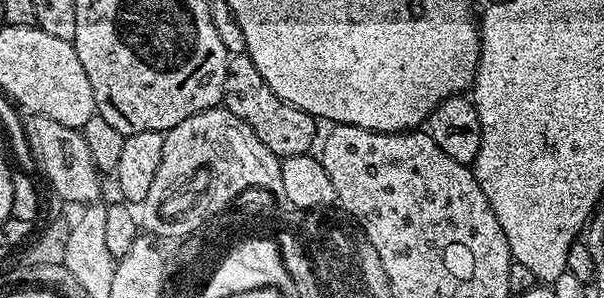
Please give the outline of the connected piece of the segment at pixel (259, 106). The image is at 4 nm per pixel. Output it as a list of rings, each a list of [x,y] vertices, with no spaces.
[[[233,55],[227,61],[227,76],[225,77],[225,89],[223,90],[222,106],[226,107],[229,113],[241,117],[261,137],[261,145],[269,149],[280,160],[298,155],[306,155],[312,150],[315,143],[315,126],[317,120],[308,111],[302,111],[287,103],[257,73],[257,65],[248,55]]]

